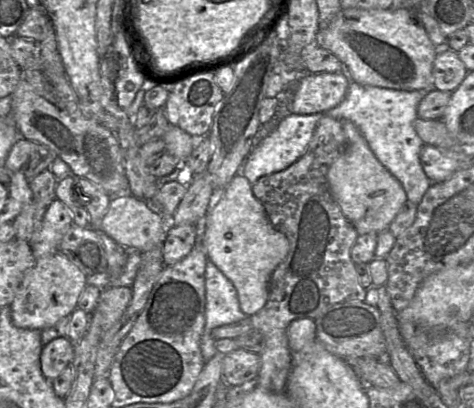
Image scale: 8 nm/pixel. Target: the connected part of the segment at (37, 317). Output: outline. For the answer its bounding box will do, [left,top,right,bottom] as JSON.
[10,253,87,330]

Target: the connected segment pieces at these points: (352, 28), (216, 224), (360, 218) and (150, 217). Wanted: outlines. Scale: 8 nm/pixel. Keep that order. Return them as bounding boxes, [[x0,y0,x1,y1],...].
[[316,8,439,91],[202,173,289,316],[327,120,407,235],[100,195,168,253]]

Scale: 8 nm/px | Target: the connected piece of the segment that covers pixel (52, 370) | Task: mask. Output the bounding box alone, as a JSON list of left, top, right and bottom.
[40,337,74,381]

